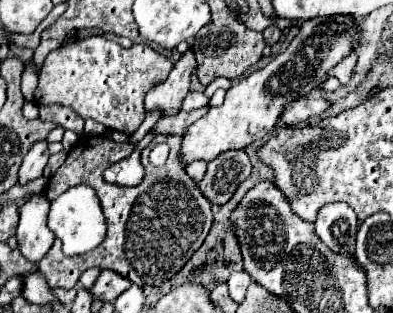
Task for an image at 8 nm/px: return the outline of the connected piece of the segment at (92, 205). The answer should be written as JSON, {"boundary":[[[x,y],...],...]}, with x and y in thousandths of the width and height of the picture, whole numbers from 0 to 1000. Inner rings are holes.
{"boundary":[[[226,591],[181,597],[165,617],[155,617],[145,636],[135,636],[125,687],[120,687],[120,719],[140,744],[140,757],[160,770],[165,815],[201,815],[211,802],[232,802],[262,770],[267,732],[272,732],[257,649]]]}

